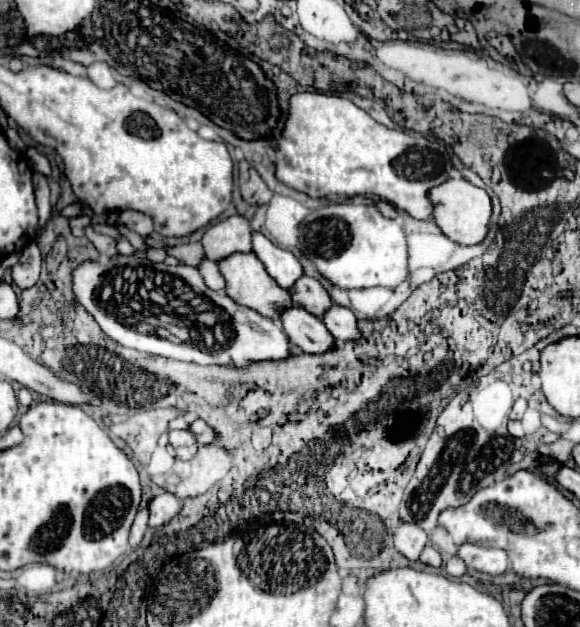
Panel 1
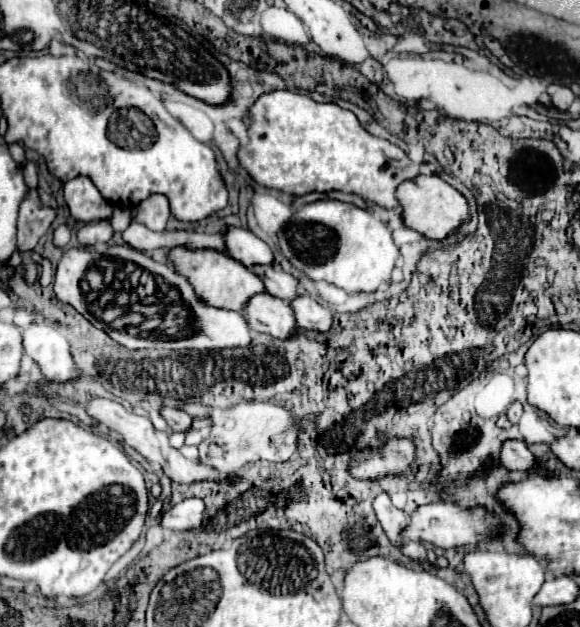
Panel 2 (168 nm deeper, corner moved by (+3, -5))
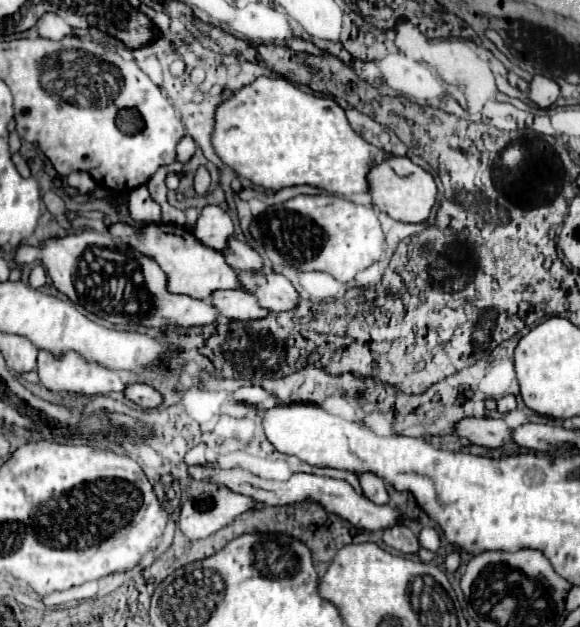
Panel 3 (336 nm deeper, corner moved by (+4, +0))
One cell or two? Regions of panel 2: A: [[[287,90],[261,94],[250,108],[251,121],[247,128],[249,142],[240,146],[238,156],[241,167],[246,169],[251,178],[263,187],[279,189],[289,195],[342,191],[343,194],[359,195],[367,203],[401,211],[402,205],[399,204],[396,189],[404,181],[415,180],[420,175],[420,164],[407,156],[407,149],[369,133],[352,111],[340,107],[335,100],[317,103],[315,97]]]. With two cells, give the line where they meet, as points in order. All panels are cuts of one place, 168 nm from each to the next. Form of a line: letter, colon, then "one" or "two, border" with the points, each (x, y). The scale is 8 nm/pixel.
A: one

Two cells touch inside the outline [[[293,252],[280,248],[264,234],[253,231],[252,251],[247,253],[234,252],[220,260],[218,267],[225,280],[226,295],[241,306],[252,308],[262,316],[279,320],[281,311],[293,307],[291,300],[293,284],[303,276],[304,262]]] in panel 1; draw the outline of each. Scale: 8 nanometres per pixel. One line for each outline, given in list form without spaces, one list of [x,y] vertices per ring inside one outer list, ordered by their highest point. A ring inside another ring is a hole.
[[[253,231],[252,251],[264,264],[268,274],[276,280],[279,287],[292,292],[293,284],[303,276],[304,262],[293,252],[280,248],[264,234]]]
[[[234,252],[233,255],[227,256],[217,263],[220,274],[225,280],[226,287],[224,290],[226,295],[230,296],[231,300],[234,300],[237,304],[252,308],[255,312],[259,312],[262,316],[272,320],[279,320],[281,311],[293,307],[292,292],[279,287],[279,284],[268,274],[264,264],[254,252]]]

